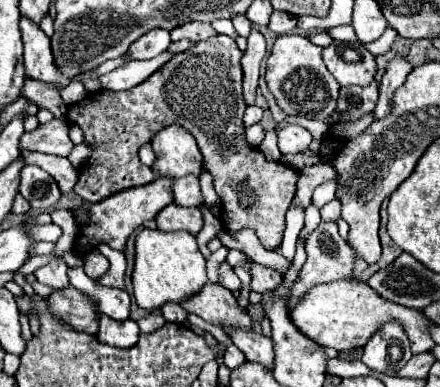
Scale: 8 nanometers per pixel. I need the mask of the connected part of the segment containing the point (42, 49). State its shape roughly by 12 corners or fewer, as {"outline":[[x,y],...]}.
{"outline":[[22,17],[26,77],[62,91],[70,79],[54,65],[50,39]]}

